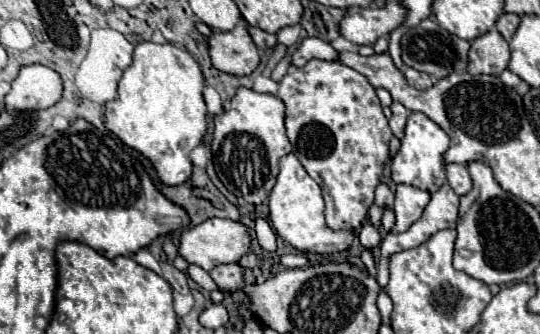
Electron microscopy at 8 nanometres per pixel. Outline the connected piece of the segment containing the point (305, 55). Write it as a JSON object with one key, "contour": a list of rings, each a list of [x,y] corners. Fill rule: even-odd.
{"contour":[[[305,38],[297,52],[293,54],[293,66],[305,66],[309,60],[339,60],[339,52],[321,38]]]}

